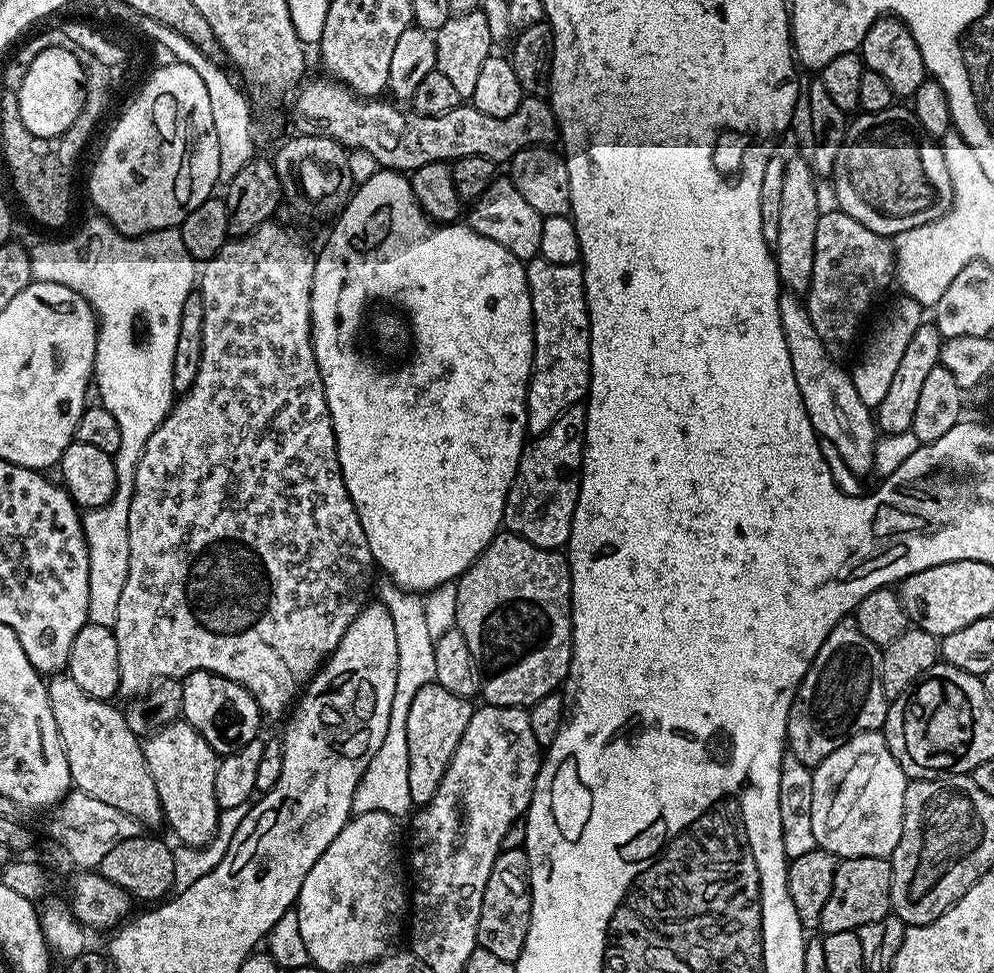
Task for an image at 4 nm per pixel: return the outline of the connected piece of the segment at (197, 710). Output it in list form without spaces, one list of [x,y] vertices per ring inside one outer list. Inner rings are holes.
[[[190,672],[182,680],[183,719],[223,758],[242,750],[242,746],[261,735],[262,717],[255,698],[238,682],[213,672]]]

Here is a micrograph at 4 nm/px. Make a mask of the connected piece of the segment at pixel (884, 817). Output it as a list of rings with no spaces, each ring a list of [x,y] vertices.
[[[883,731],[851,736],[830,758],[812,769],[812,777],[814,803],[810,805],[810,819],[817,848],[832,852],[837,858],[891,857],[902,834],[904,795],[909,779],[894,754],[890,754]]]

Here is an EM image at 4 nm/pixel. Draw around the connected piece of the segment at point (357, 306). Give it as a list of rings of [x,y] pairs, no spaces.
[[[379,170],[373,174],[364,184],[359,185],[348,197],[348,203],[340,209],[335,217],[336,225],[332,228],[332,233],[328,236],[328,241],[321,246],[320,252],[315,253],[316,265],[314,266],[314,286],[312,287],[312,301],[310,310],[312,311],[312,345],[314,354],[318,362],[318,370],[322,374],[322,386],[326,394],[326,402],[330,410],[330,418],[334,426],[336,435],[336,449],[338,450],[338,462],[342,470],[342,478],[346,482],[348,497],[354,502],[358,510],[358,518],[362,522],[362,530],[366,534],[366,542],[370,546],[370,554],[373,561],[382,571],[388,575],[387,579],[395,584],[397,588],[404,589],[405,592],[417,594],[427,594],[431,588],[436,588],[440,584],[455,581],[465,570],[480,557],[485,546],[501,531],[504,522],[504,507],[510,486],[516,477],[516,471],[520,465],[520,456],[524,452],[526,443],[526,433],[528,430],[528,380],[532,376],[532,351],[536,345],[536,338],[532,331],[532,299],[528,289],[528,270],[525,261],[519,260],[506,246],[478,234],[467,223],[453,222],[450,224],[437,224],[428,219],[427,214],[418,206],[414,198],[412,181],[403,172],[393,172],[391,170]]]

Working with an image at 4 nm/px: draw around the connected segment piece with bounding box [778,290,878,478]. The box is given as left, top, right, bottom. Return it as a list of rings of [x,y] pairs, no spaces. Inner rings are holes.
[[[784,290],[780,293],[778,310],[780,311],[780,317],[782,318],[782,334],[786,338],[786,350],[790,350],[790,366],[794,366],[794,382],[798,382],[798,394],[802,394],[802,406],[806,406],[806,414],[810,414],[810,422],[814,426],[817,436],[829,439],[830,442],[834,442],[835,449],[837,449],[841,455],[842,462],[846,462],[846,466],[855,476],[861,478],[867,477],[867,472],[871,473],[876,467],[876,442],[878,439],[878,429],[876,427],[873,409],[868,408],[866,402],[862,402],[862,398],[858,398],[858,390],[854,390],[851,371],[849,371],[847,367],[843,368],[842,365],[835,364],[835,362],[832,361],[832,356],[828,353],[831,352],[829,345],[825,344],[822,338],[818,338],[818,330],[814,330],[814,322],[810,322],[807,303],[805,303],[797,293]]]

